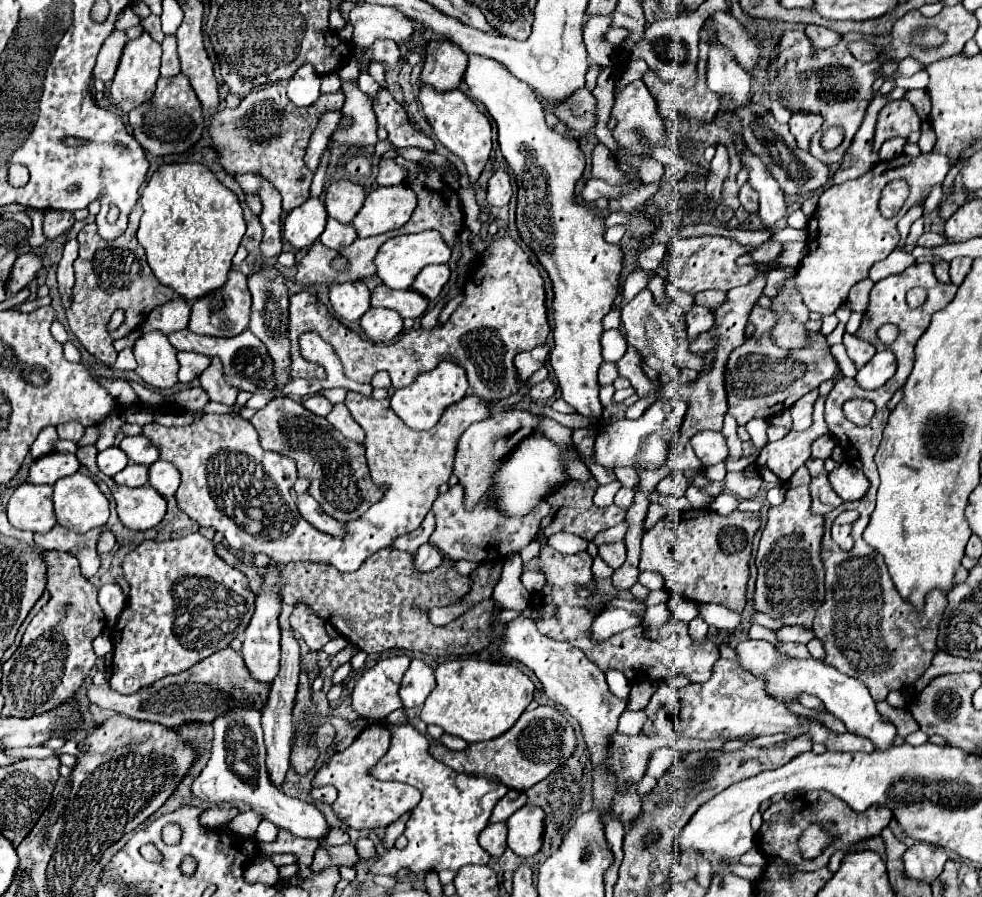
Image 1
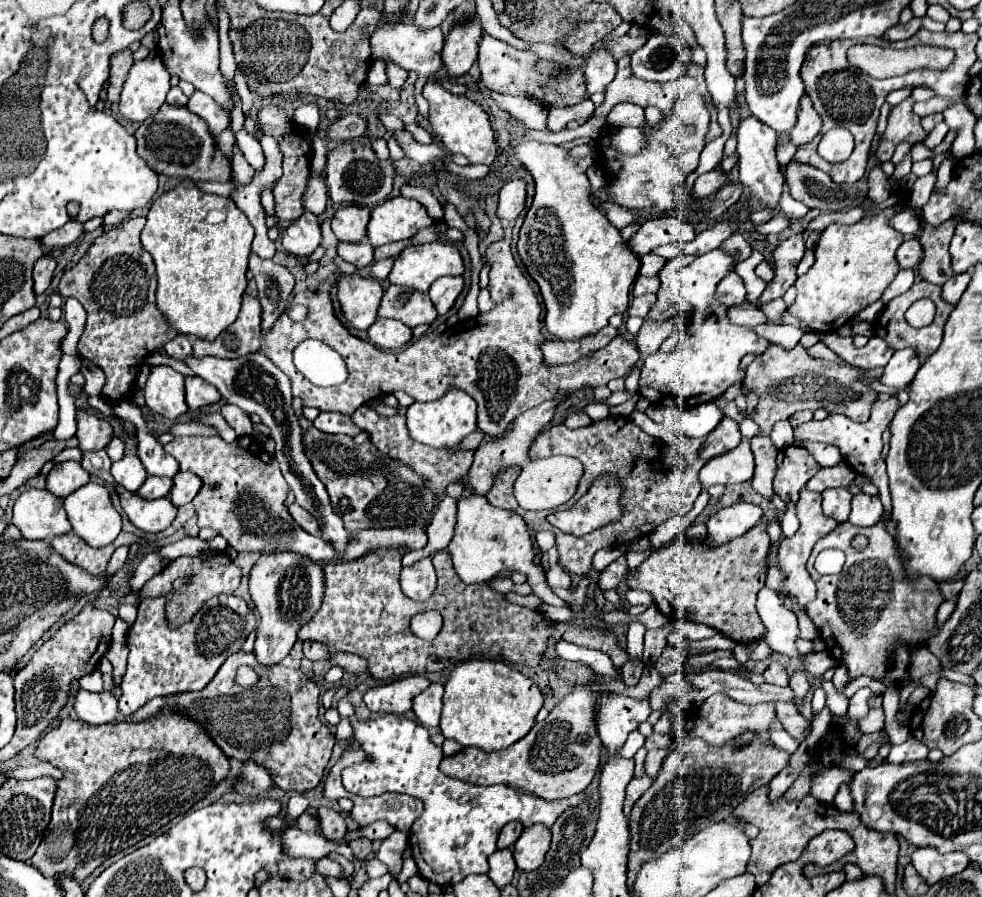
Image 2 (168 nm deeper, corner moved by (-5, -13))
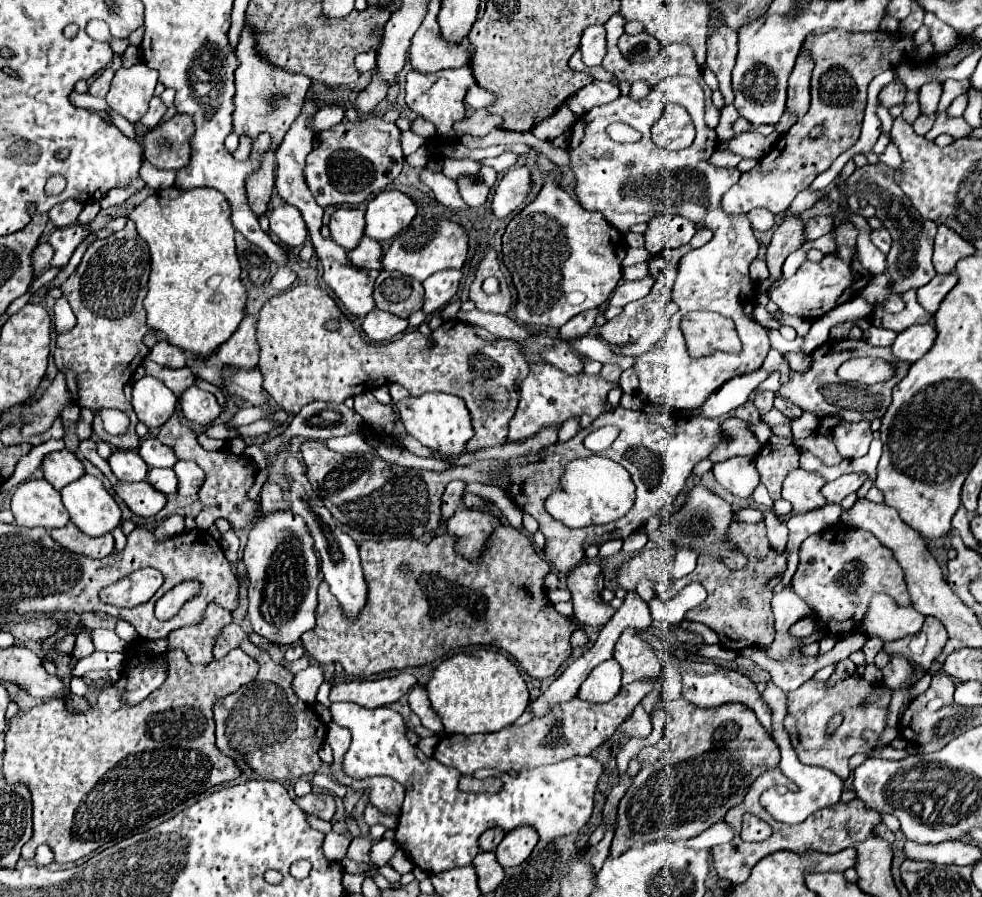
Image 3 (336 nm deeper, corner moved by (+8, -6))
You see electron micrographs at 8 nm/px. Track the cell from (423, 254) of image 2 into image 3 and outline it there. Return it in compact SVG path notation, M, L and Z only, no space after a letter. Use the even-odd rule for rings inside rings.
M429 219L421 225L421 231L409 229L403 231L399 237L393 239L391 247L383 255L383 269L385 271L399 271L403 275L409 275L417 281L427 279L429 275L443 271L443 269L461 269L467 257L467 233L461 225L447 221L447 219Z

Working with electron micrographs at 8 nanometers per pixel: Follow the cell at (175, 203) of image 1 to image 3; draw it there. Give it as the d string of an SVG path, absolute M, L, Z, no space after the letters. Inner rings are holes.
M169 187L149 195L143 203L139 203L129 219L135 221L137 233L147 241L151 253L151 275L149 275L149 291L145 297L147 323L151 329L167 335L167 341L183 351L197 353L199 357L207 357L213 353L223 339L229 339L229 333L237 329L237 323L243 319L245 309L245 287L241 285L241 267L235 255L235 227L231 223L231 209L227 205L225 195L217 189L195 187L195 189L179 189Z

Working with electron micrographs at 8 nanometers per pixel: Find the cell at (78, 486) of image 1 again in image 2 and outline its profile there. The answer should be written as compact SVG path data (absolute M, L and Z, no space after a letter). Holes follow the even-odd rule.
M88 482L64 498L72 532L94 548L112 544L122 530L122 518L104 486Z

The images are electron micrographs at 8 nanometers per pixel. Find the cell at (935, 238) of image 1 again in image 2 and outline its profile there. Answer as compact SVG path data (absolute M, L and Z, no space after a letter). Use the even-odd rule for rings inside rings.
M916 238L904 240L896 250L896 260L900 268L916 268L920 258L922 258L922 246Z

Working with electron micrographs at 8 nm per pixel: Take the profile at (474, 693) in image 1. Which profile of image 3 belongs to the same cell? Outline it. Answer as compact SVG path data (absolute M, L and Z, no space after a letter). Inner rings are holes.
M478 646L472 652L461 652L456 651L455 655L441 661L427 683L431 707L441 717L445 731L473 735L495 733L513 725L529 705L529 691L517 665L497 651Z

